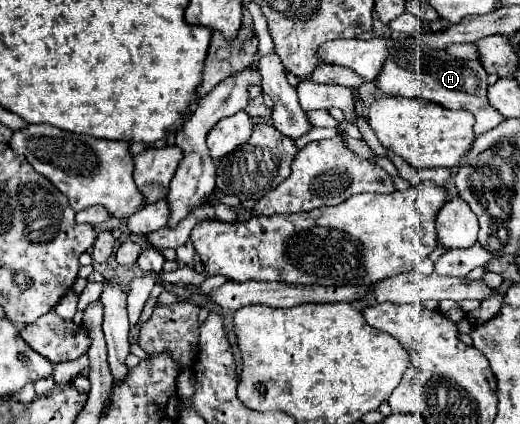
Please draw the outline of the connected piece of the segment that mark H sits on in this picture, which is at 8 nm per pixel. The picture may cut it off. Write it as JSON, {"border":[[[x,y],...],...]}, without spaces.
{"border":[[[416,37],[402,39],[402,45],[392,49],[378,79],[376,85],[388,93],[388,95],[400,95],[400,97],[420,97],[432,103],[438,103],[446,109],[466,109],[474,113],[476,117],[476,135],[486,133],[500,125],[504,119],[502,115],[488,105],[486,101],[486,71],[478,61],[464,61],[454,59],[446,51],[428,51],[420,45]]]}

